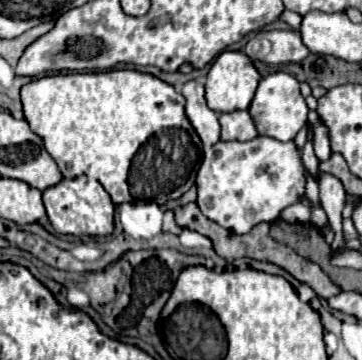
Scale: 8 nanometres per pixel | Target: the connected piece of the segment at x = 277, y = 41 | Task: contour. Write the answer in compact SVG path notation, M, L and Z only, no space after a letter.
M293 29L287 31L259 31L249 43L245 45L245 53L253 61L265 63L289 63L301 61L309 55L309 49L301 41L301 35Z

